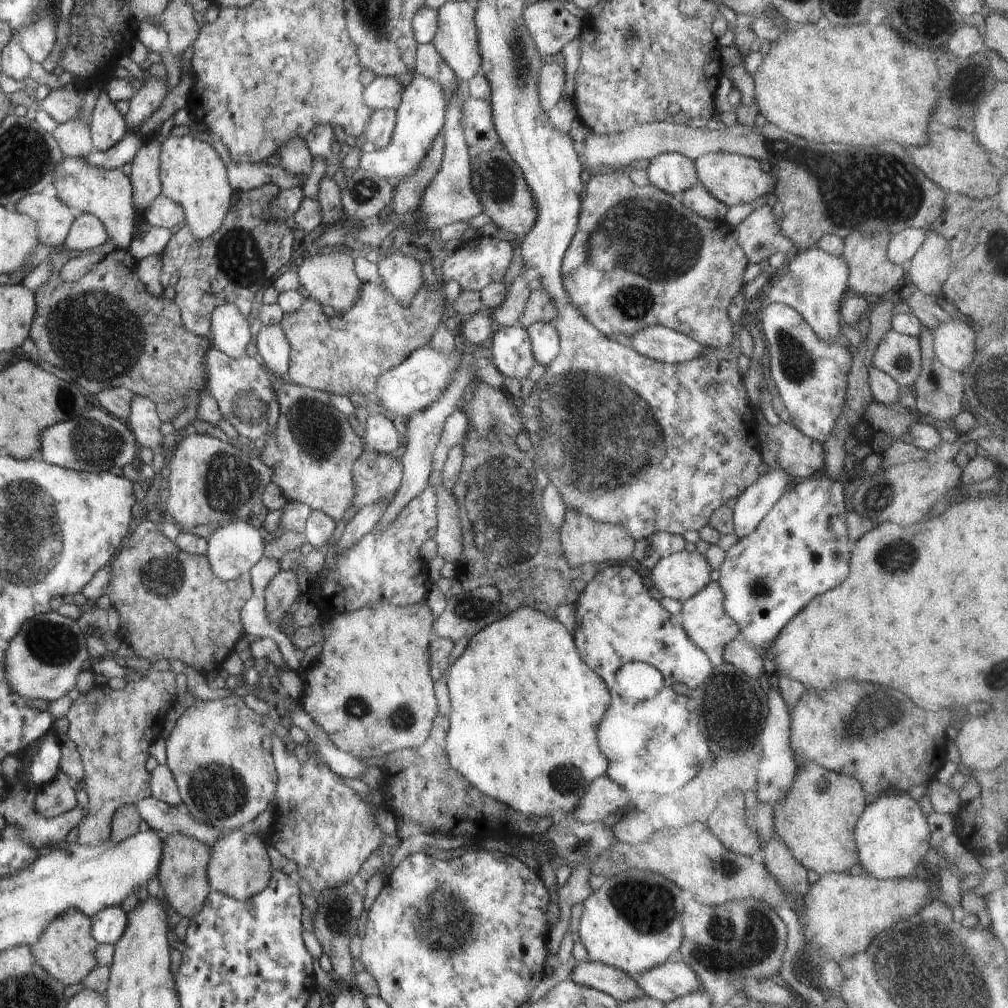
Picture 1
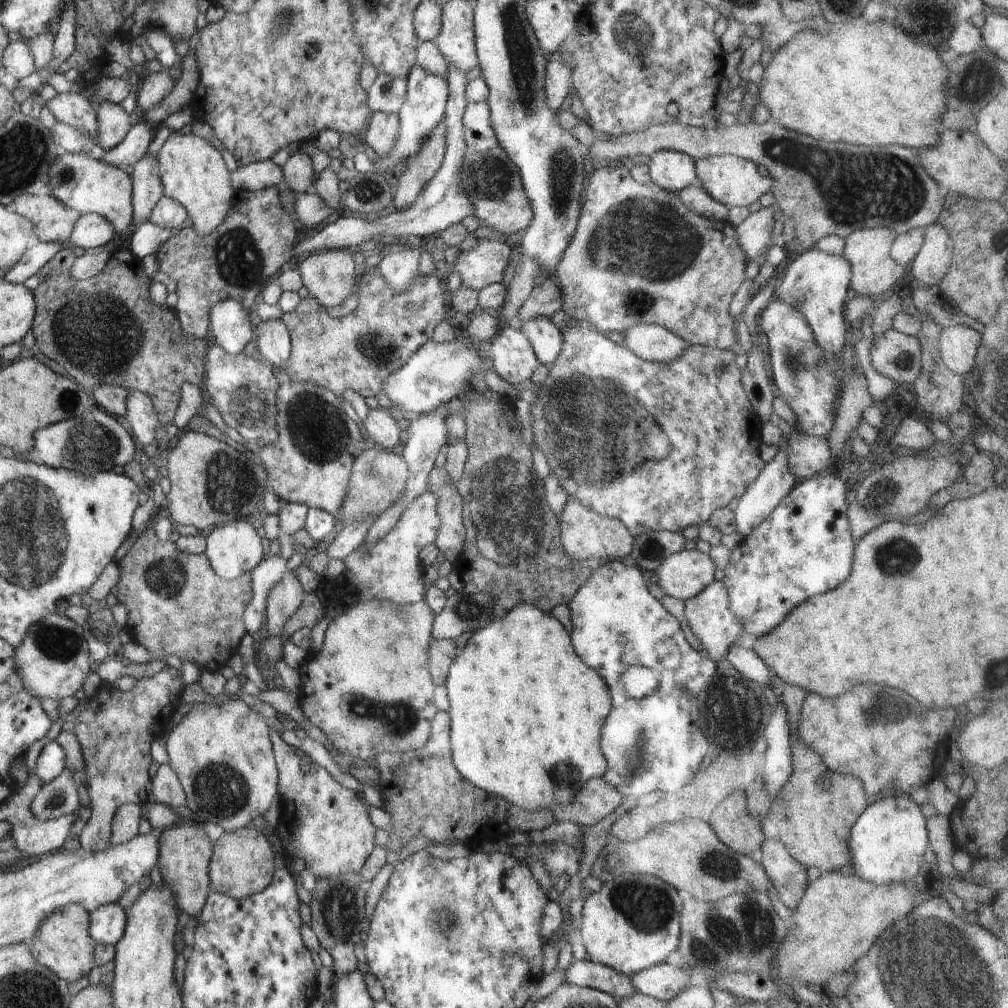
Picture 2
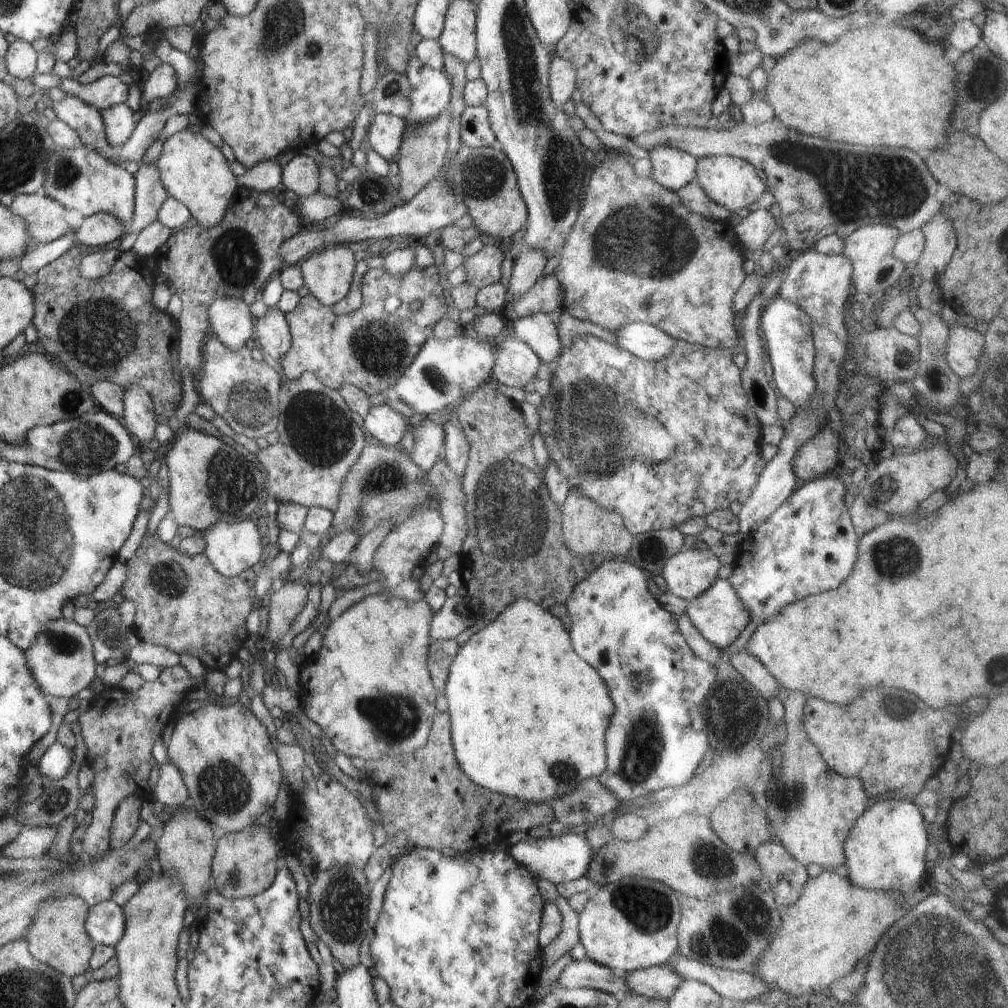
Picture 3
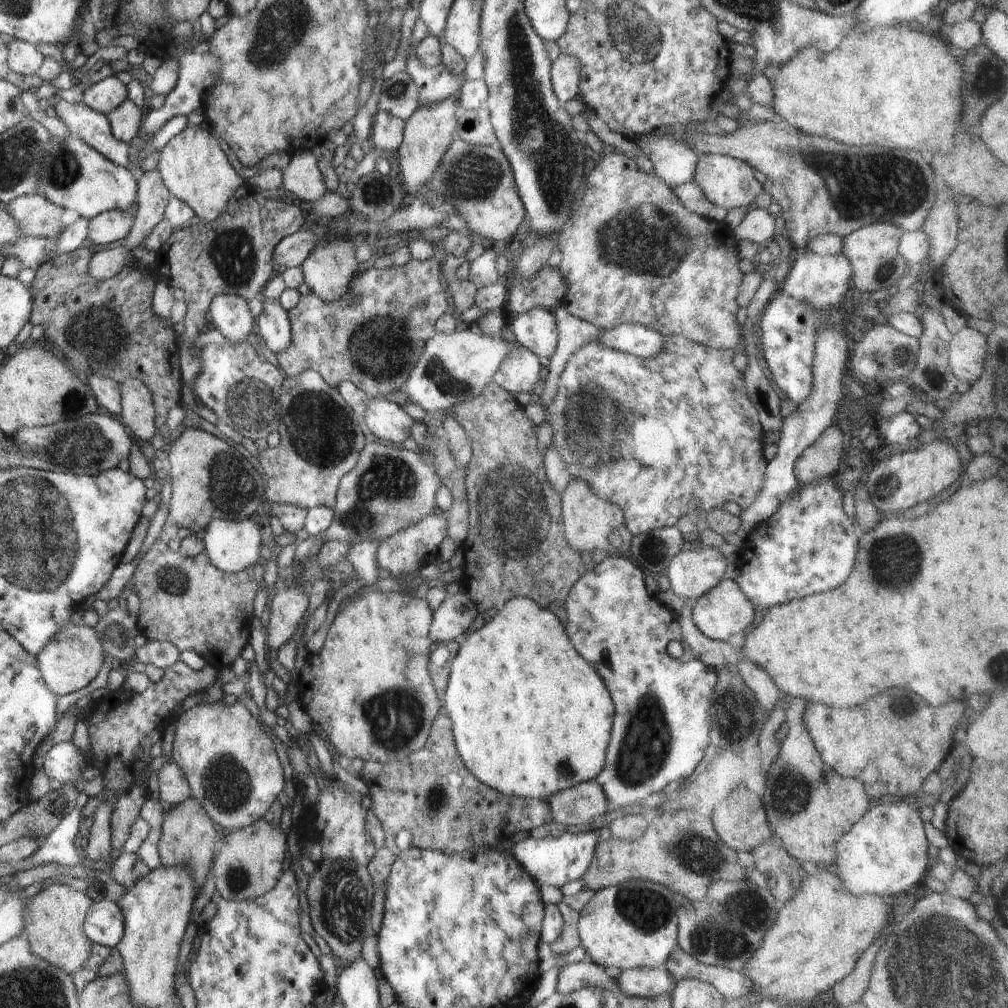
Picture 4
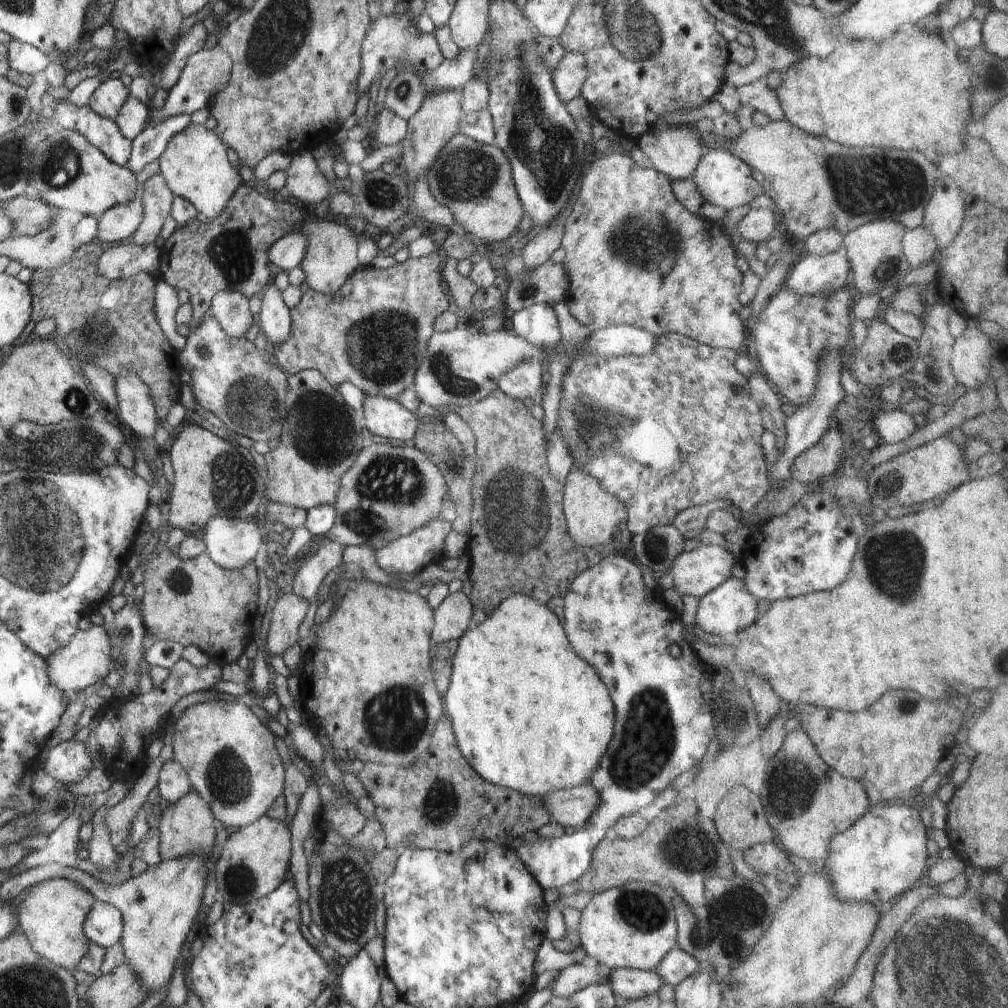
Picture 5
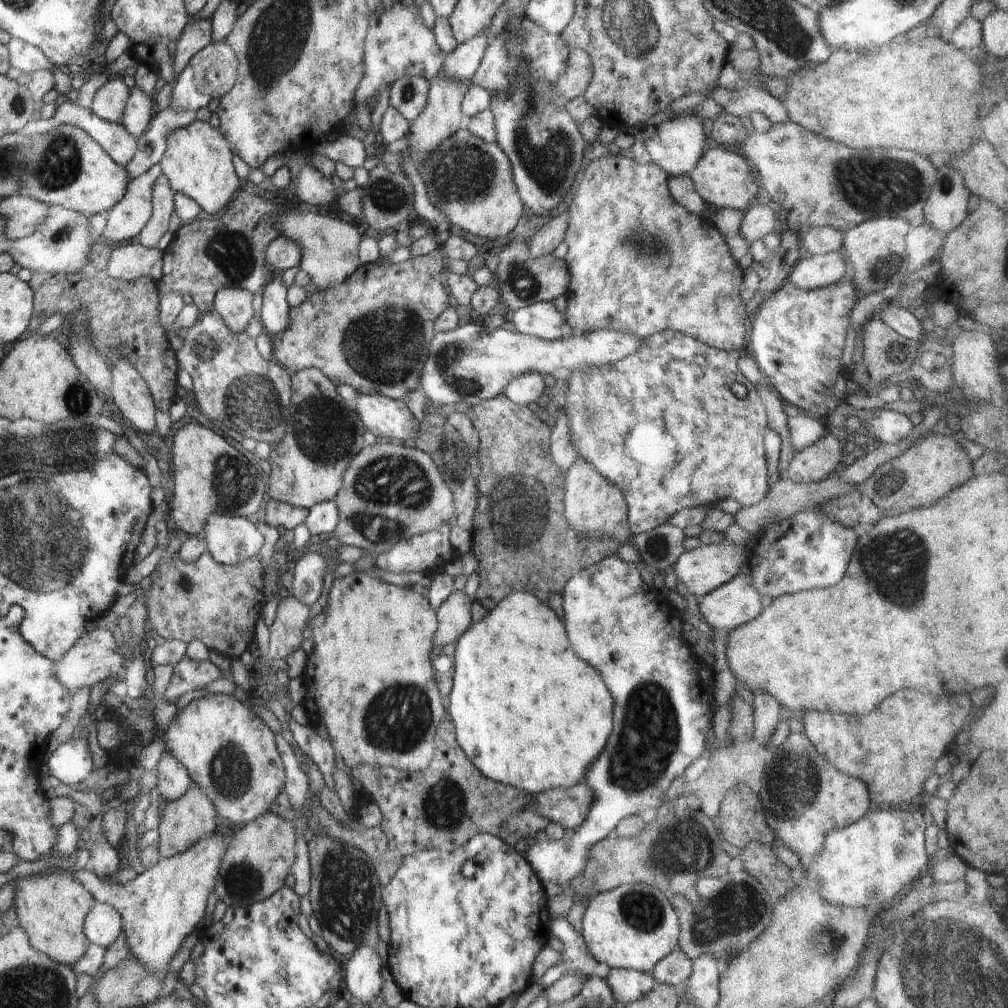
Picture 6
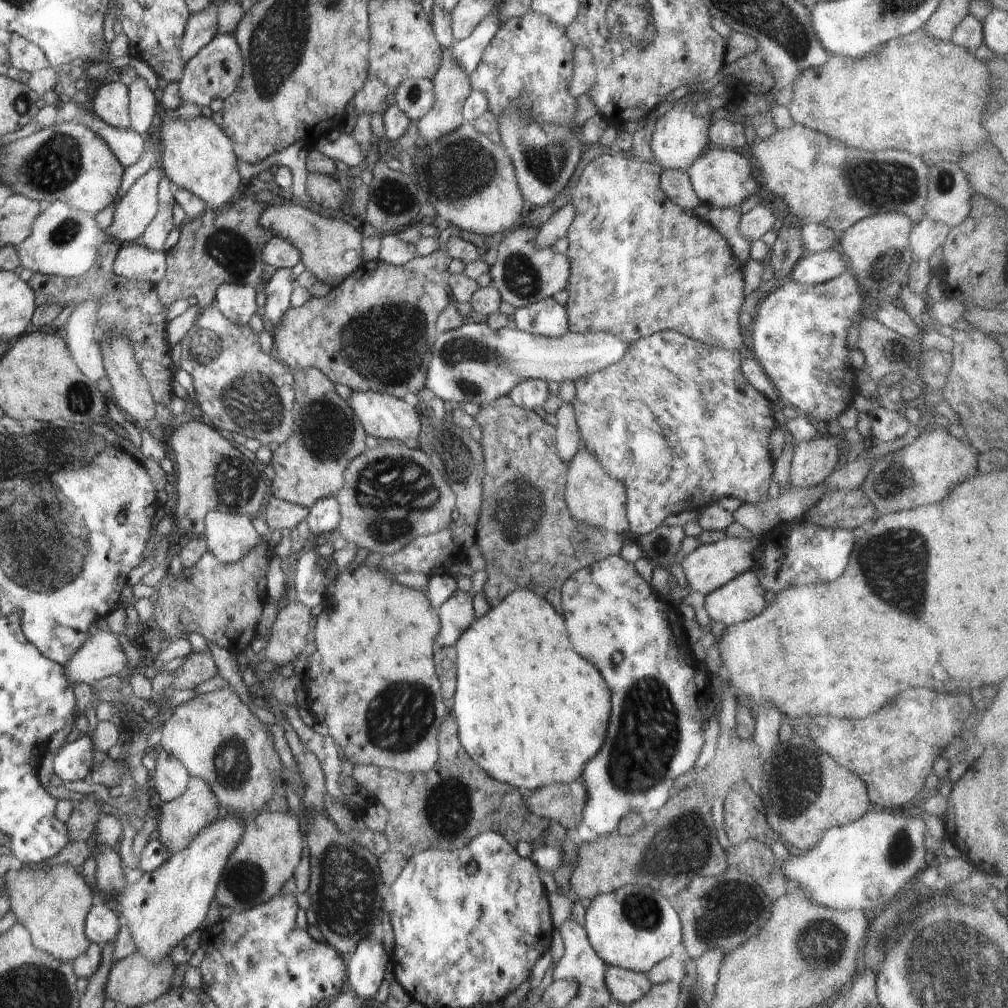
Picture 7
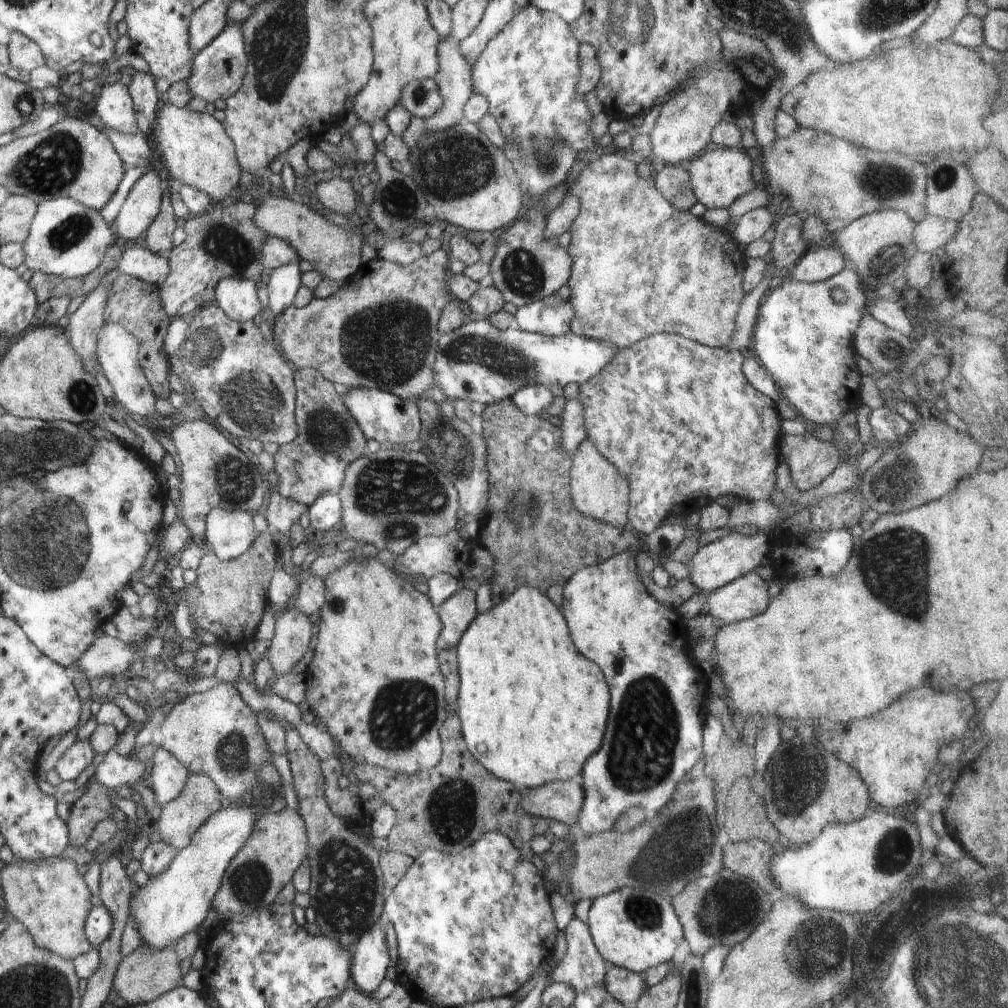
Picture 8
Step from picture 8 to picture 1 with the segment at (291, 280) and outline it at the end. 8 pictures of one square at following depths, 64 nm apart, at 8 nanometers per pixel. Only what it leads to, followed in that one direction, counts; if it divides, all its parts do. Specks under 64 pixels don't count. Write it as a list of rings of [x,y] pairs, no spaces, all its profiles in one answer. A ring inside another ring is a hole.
[[[279,324],[262,326],[256,340],[258,341],[258,354],[263,362],[262,366],[277,378],[287,374],[290,367],[290,350]]]

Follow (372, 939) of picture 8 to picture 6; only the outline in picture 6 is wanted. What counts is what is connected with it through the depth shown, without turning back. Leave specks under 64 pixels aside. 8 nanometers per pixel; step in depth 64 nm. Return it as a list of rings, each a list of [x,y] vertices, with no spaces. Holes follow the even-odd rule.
[[[360,946],[353,954],[344,959],[344,986],[343,993],[346,994],[353,1002],[363,1002],[370,1004],[381,994],[383,978],[380,974],[380,968],[383,966],[380,955],[375,946]]]

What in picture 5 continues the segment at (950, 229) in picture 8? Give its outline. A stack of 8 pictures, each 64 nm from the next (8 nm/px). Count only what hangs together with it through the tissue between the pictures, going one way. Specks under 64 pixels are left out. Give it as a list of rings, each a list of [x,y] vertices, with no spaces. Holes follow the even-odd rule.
[[[922,226],[922,228],[907,229],[902,237],[902,248],[910,269],[915,269],[936,257],[934,250],[938,251],[938,244],[930,234],[930,230]]]

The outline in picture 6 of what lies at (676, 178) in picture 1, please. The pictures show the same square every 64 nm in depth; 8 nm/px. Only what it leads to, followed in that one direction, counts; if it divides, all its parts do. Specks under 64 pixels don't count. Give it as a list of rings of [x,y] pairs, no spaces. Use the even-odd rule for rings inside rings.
[[[690,112],[661,122],[660,126],[656,127],[653,136],[650,136],[644,144],[651,156],[651,162],[669,176],[690,175],[698,160],[702,158],[705,149],[711,143],[709,135],[704,132],[703,120],[704,118]]]

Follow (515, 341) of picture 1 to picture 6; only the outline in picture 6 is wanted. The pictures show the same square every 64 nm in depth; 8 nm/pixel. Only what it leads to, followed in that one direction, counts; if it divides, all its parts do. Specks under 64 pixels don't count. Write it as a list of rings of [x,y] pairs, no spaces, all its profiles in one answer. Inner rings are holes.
[[[528,372],[522,376],[516,376],[508,386],[504,388],[504,394],[518,406],[527,406],[534,402],[539,404],[540,398],[548,393],[548,388],[544,385],[543,376]]]

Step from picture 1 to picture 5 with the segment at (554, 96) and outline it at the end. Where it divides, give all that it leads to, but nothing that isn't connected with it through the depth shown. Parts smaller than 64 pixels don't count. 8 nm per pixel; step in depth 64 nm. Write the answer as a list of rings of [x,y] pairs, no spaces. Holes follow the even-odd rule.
[[[567,52],[558,62],[551,76],[554,88],[563,103],[570,102],[581,94],[586,80],[586,60],[578,52]]]

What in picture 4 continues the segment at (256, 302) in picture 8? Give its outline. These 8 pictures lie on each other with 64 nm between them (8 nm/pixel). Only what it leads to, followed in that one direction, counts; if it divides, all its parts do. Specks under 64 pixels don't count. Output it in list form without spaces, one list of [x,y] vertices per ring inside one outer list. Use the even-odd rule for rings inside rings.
[[[236,294],[216,295],[209,306],[208,321],[232,344],[247,340],[248,334],[256,331],[249,303]]]

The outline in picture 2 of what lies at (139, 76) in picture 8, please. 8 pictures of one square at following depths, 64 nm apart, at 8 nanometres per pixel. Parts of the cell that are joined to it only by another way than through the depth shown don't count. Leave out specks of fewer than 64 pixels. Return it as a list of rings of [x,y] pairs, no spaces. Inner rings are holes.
[[[102,101],[95,112],[97,121],[97,144],[110,151],[114,149],[130,131],[131,120],[120,105]]]

